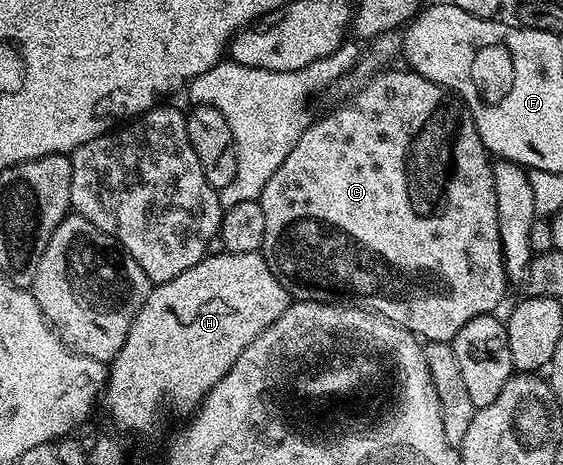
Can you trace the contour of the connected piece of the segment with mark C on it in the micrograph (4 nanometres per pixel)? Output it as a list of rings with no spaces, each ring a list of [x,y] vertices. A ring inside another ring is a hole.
[[[402,68],[403,70],[391,69],[384,69],[382,72],[376,73],[374,76],[366,79],[360,85],[363,87],[348,102],[341,103],[336,110],[329,111],[324,118],[316,117],[308,125],[306,132],[297,140],[297,144],[293,144],[293,152],[289,152],[289,156],[285,156],[285,164],[281,164],[281,168],[277,168],[277,172],[273,172],[273,176],[269,176],[269,184],[265,184],[261,196],[257,200],[261,212],[265,212],[265,240],[263,241],[261,253],[263,259],[269,264],[273,276],[277,276],[277,280],[281,280],[281,284],[286,288],[288,295],[292,299],[302,300],[304,302],[334,302],[336,304],[351,304],[356,302],[366,309],[374,310],[382,318],[388,318],[389,321],[403,326],[410,334],[414,334],[420,340],[450,343],[457,336],[457,332],[461,332],[461,328],[465,328],[465,324],[469,324],[469,320],[473,320],[482,314],[490,314],[498,311],[499,301],[506,296],[507,286],[509,287],[509,280],[503,268],[501,232],[497,232],[497,192],[493,192],[493,172],[491,171],[493,162],[487,150],[483,147],[483,141],[477,132],[475,121],[472,120],[471,114],[466,106],[451,91],[445,90],[442,86],[433,84],[429,80],[425,80],[425,76],[415,73],[410,68]]]

